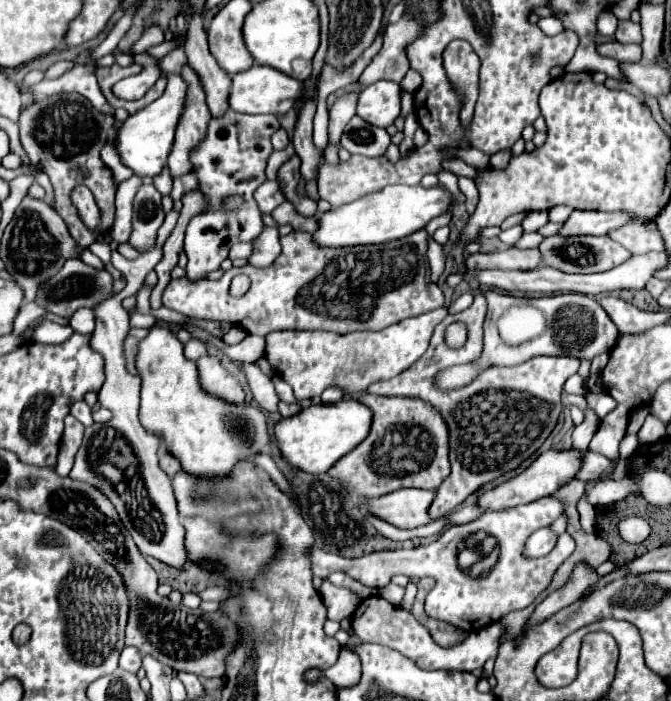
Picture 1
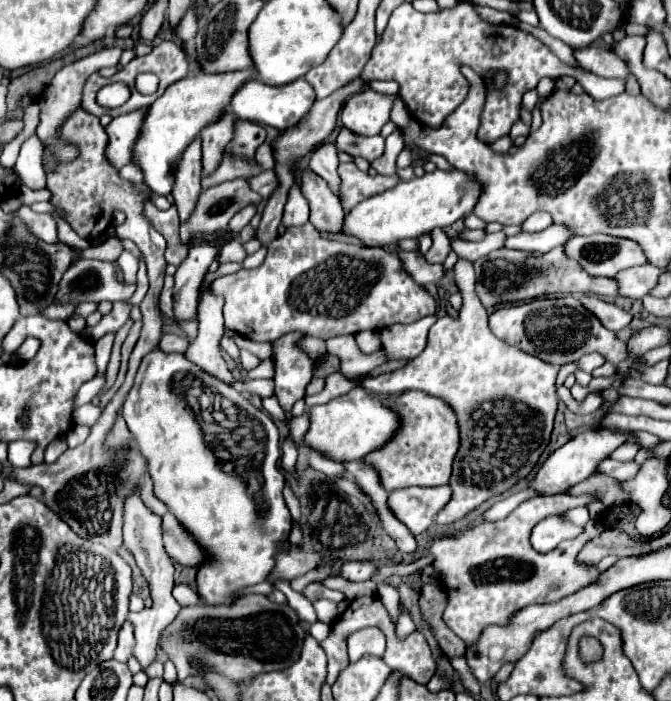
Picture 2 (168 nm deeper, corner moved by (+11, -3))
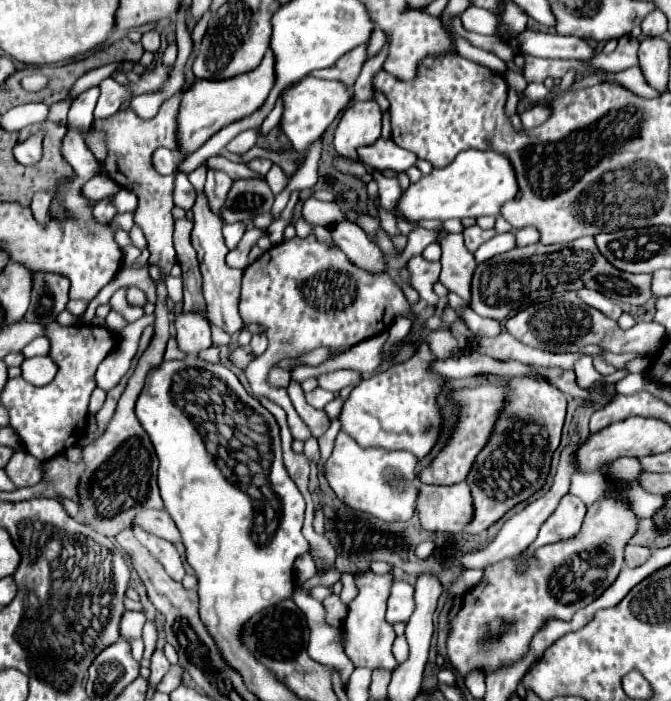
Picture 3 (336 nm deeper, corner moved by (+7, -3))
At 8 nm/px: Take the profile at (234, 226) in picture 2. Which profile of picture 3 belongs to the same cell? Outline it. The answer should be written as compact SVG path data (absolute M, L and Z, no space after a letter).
M236 222L236 224L226 224L226 226L224 226L224 230L222 230L224 242L226 242L226 246L228 246L230 250L236 248L236 244L240 242L244 230L246 230L246 228L244 228L244 224L240 224L240 222Z

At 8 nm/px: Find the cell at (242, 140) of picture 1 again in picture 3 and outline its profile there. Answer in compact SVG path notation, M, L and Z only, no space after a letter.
M198 312L180 314L176 318L176 332L178 346L188 356L196 356L200 350L208 350L212 346L210 324L204 318L200 318Z

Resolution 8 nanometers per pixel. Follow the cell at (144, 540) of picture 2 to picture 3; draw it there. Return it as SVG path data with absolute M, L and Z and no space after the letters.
M146 622L144 630L142 630L142 640L144 640L144 658L150 658L154 648L156 648L156 624L154 622Z

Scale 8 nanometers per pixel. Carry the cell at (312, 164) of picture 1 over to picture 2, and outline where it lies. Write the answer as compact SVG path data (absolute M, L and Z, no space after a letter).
M302 170L300 188L310 204L310 222L318 230L338 234L344 220L344 210L340 206L340 200L332 194L332 190L328 190L328 182L324 182L324 178L314 174L312 170Z

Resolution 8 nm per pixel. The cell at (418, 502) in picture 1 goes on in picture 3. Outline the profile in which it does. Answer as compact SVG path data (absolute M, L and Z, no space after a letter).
M466 482L452 486L420 486L416 510L422 528L430 532L462 532L464 526L468 526L472 520L472 492L468 490Z

